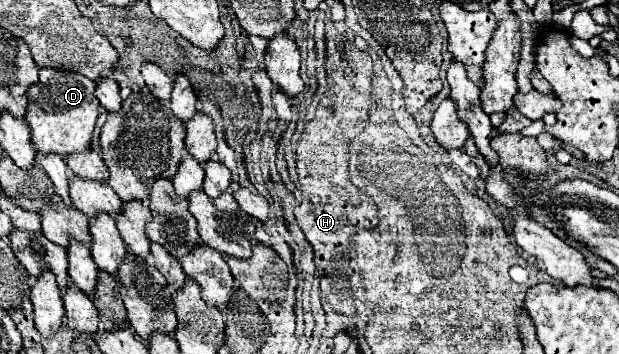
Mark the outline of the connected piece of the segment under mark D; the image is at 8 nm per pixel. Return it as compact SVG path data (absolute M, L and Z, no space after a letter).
M40 69L40 79L26 91L28 107L26 107L26 121L30 125L30 139L38 151L44 153L58 153L62 157L70 153L78 153L90 147L90 137L94 131L94 123L98 119L98 99L94 97L94 81L80 73L60 71L60 69Z

